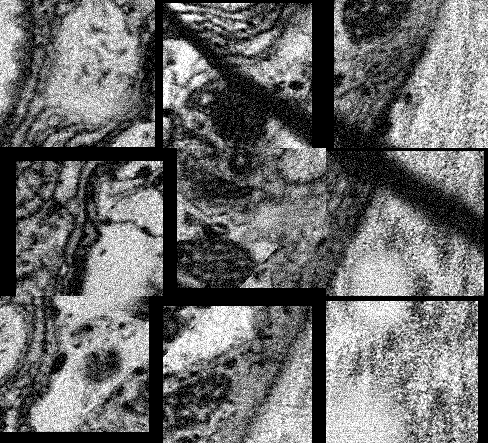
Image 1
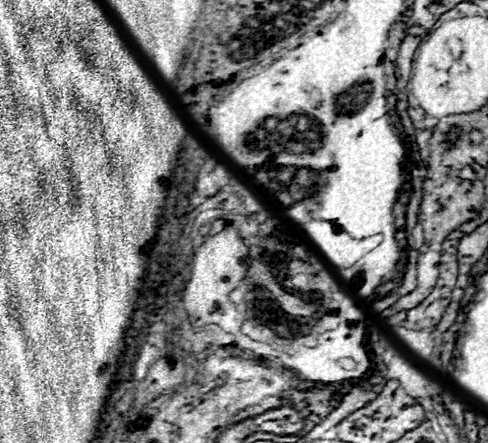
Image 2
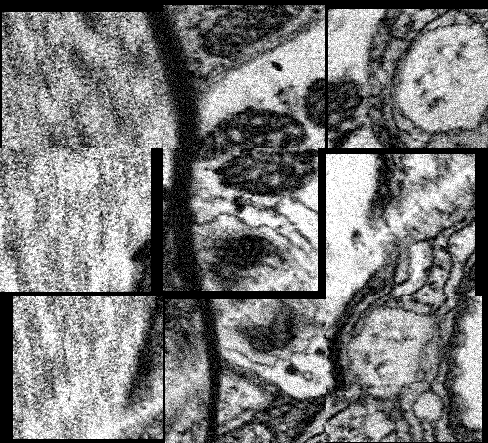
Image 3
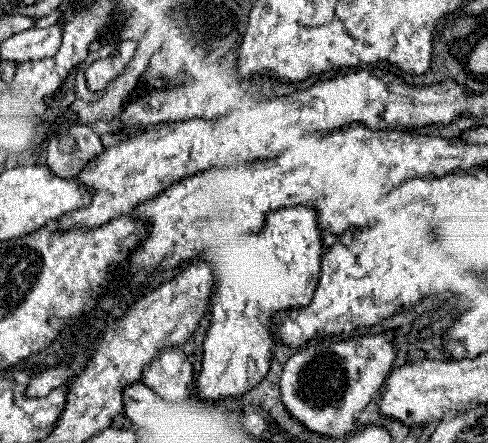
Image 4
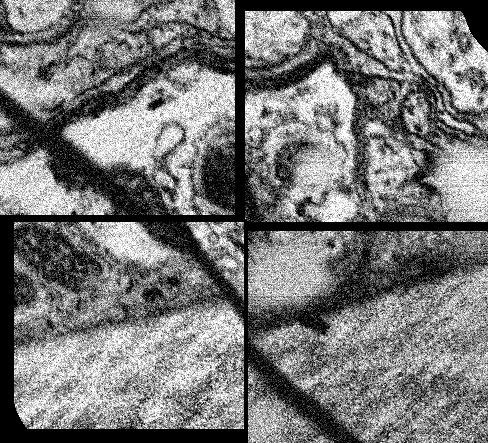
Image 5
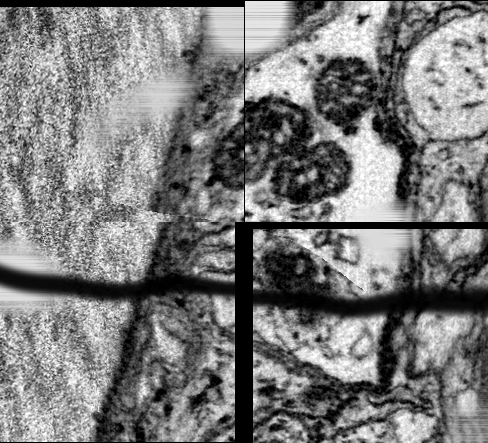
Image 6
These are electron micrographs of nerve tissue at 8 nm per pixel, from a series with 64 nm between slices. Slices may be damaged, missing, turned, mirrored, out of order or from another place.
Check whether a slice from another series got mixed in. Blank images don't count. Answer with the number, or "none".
4

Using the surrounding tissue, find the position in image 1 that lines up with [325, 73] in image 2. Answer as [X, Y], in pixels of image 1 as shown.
[115, 356]

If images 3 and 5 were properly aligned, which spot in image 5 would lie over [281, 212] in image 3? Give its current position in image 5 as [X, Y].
[170, 175]

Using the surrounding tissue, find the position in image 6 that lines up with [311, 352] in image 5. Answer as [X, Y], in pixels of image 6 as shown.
[115, 264]

